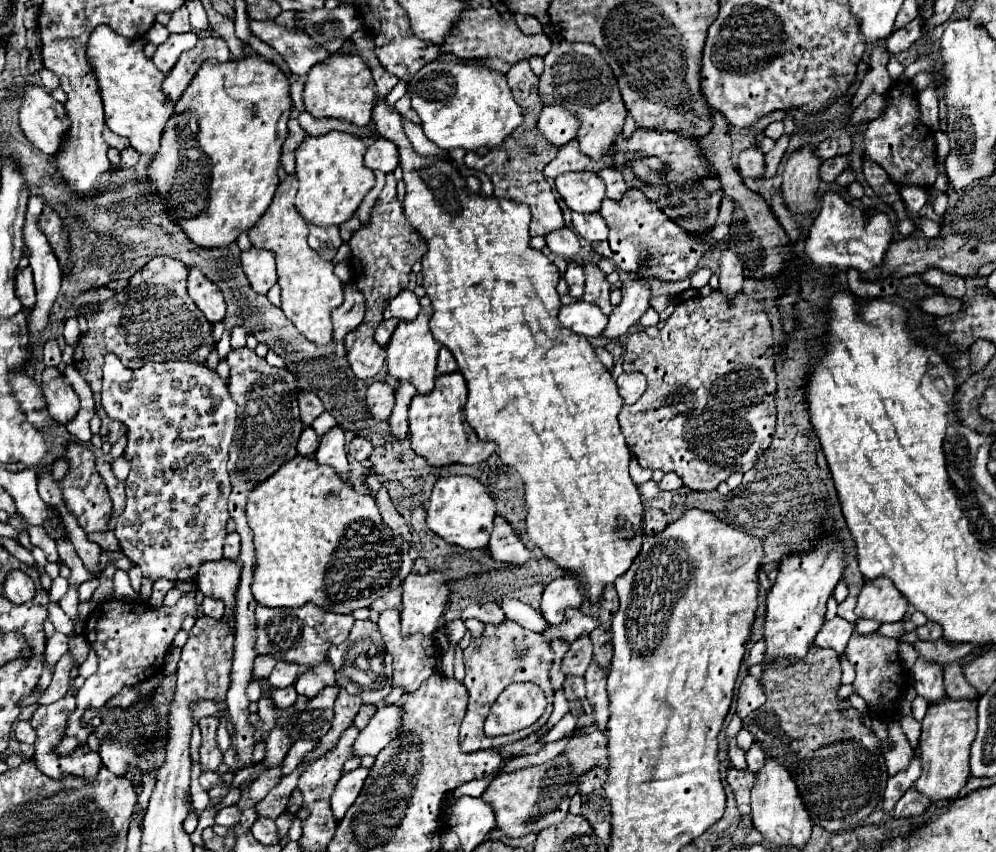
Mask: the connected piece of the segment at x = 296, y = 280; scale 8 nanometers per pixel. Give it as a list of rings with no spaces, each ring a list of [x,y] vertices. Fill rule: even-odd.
[[[287,175],[257,225],[249,231],[253,247],[271,249],[277,259],[277,275],[281,289],[281,309],[285,316],[309,341],[327,345],[331,341],[331,311],[343,303],[343,285],[333,273],[333,263],[323,261],[307,243],[307,223],[297,213],[293,201],[297,193],[297,177]]]

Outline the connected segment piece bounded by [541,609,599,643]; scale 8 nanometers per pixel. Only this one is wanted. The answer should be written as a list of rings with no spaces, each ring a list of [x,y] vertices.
[[[569,609],[567,615],[565,615],[565,621],[557,627],[547,627],[541,633],[541,637],[547,639],[547,641],[551,641],[553,637],[559,637],[565,643],[573,643],[575,639],[579,639],[579,635],[591,633],[597,625],[599,625],[599,621],[595,617],[583,615],[579,609]]]

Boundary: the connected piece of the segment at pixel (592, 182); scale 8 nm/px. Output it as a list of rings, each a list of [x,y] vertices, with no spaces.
[[[593,171],[565,173],[555,179],[555,187],[571,211],[591,213],[599,211],[605,197],[605,183]]]

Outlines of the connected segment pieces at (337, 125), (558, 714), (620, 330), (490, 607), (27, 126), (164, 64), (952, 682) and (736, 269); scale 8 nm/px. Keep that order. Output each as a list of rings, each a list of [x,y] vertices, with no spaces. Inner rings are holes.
[[[295,107],[291,111],[291,115],[293,115],[293,119],[297,119],[303,125],[303,129],[309,135],[323,135],[323,133],[329,133],[331,129],[345,131],[345,133],[353,133],[357,137],[371,137],[373,135],[367,127],[357,127],[357,125],[351,125],[347,121],[337,121],[337,119],[315,119],[307,111],[297,111]]]
[[[557,691],[555,693],[555,701],[553,701],[553,713],[551,713],[549,721],[545,723],[545,727],[553,727],[567,711],[569,711],[569,705],[567,705],[567,701],[563,697],[563,691]]]
[[[629,275],[623,281],[621,291],[623,291],[623,299],[609,313],[609,323],[603,329],[601,337],[617,339],[625,335],[649,307],[649,285],[639,283],[637,275]]]
[[[495,603],[469,605],[469,607],[463,611],[461,619],[469,619],[469,617],[479,619],[479,621],[483,621],[483,623],[501,623],[501,621],[505,621],[505,615],[503,615],[501,607],[495,605]]]
[[[25,85],[21,91],[19,125],[25,137],[43,153],[55,155],[63,133],[67,131],[67,117],[63,103],[57,103],[43,87]]]
[[[189,31],[189,33],[179,33],[179,35],[169,35],[169,39],[161,45],[157,45],[157,51],[153,55],[153,63],[157,65],[157,69],[161,69],[163,73],[169,73],[171,67],[177,63],[179,55],[183,51],[189,51],[195,47],[197,43],[197,33]]]
[[[951,663],[945,669],[945,691],[947,697],[959,701],[959,699],[969,699],[969,701],[977,701],[979,695],[977,691],[963,679],[963,671],[959,663]]]
[[[721,249],[719,257],[719,289],[727,295],[735,295],[743,285],[743,263],[731,249]]]

